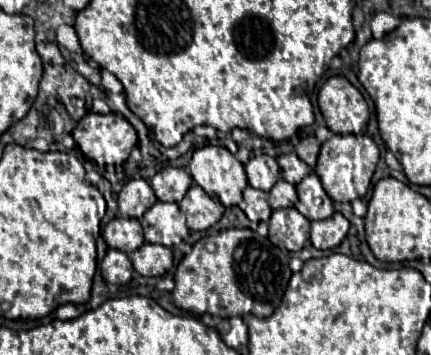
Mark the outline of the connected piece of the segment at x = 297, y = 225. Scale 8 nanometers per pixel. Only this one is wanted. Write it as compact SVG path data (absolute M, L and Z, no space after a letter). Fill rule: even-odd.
M295 207L277 209L269 221L269 241L287 251L301 251L309 241L309 219Z

